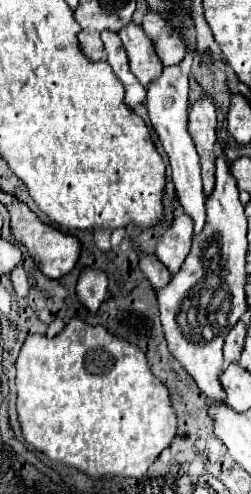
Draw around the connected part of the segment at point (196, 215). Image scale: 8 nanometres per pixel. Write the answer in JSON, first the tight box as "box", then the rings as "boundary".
{"box":[147,66,205,232],"boundary":[[[165,66],[161,76],[151,82],[151,88],[147,88],[147,110],[149,110],[151,126],[157,132],[161,146],[171,160],[173,182],[175,182],[175,190],[181,200],[181,206],[195,220],[195,232],[201,232],[205,226],[205,204],[203,204],[205,196],[203,196],[203,186],[201,186],[199,156],[197,156],[195,144],[187,132],[189,78],[187,78],[187,74],[181,72],[179,66]]]}

